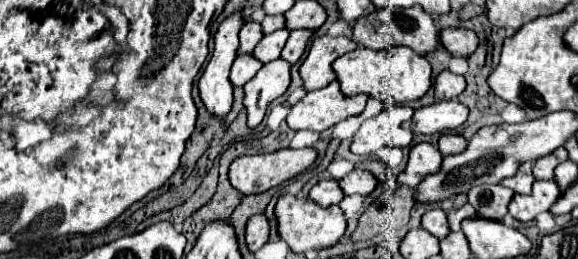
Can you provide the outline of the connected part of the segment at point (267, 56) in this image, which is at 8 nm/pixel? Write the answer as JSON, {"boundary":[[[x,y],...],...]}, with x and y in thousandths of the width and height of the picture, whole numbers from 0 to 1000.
{"boundary":[[[495,104],[491,112],[481,112],[481,120],[467,127],[467,135],[457,135],[453,158],[446,166],[446,181],[436,197],[436,212],[443,228],[450,228],[453,243],[464,243],[464,236],[481,228],[484,220],[484,197],[488,197],[488,181],[491,181],[491,166],[498,151],[498,135],[502,135],[502,120],[495,120]]]}

